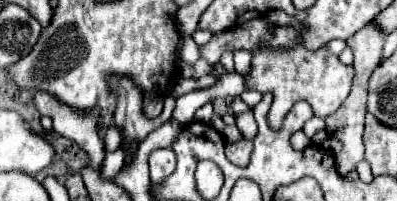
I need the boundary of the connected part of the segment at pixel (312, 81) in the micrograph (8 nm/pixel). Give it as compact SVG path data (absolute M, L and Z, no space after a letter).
M299 46L295 54L255 52L251 70L245 74L247 90L257 90L257 92L271 90L273 92L273 102L269 108L267 120L274 130L280 129L285 114L299 100L307 100L315 116L319 118L333 114L343 104L343 100L349 96L351 84L353 84L353 66L339 62L339 58L329 54L325 48L309 52L309 50L303 50L303 46Z

